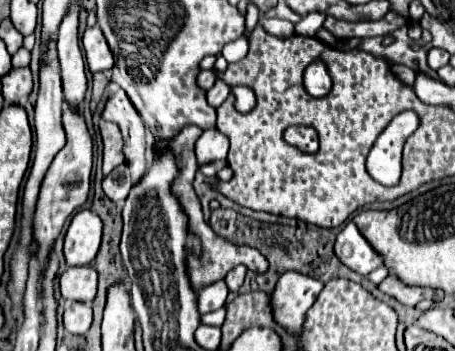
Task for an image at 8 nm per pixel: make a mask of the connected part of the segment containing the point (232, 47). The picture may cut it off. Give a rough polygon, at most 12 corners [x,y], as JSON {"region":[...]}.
{"region":[[245,36],[225,44],[221,56],[229,64],[247,56]]}

